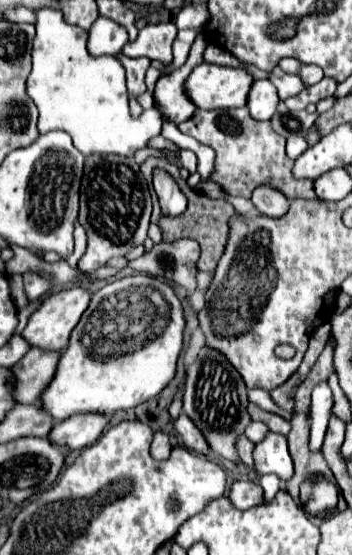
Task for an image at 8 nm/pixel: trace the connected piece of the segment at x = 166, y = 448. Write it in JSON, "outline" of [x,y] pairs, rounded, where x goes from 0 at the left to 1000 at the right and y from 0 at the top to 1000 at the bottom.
{"outline":[[[443,777],[432,795],[432,823],[438,827],[477,827],[489,805],[483,805],[483,784],[472,777]]]}

